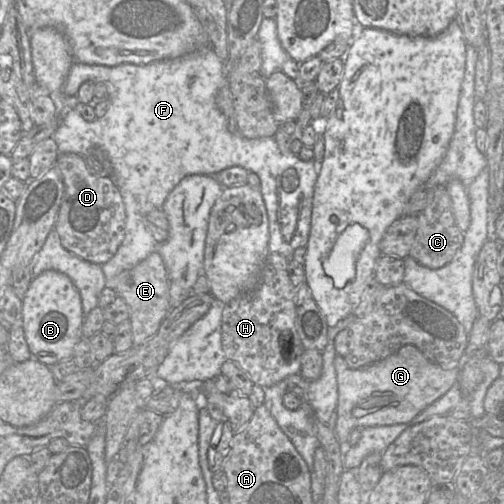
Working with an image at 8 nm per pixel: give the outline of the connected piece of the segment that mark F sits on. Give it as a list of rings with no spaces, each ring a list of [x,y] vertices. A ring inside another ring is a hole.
[[[210,47],[199,48],[175,59],[153,61],[147,64],[122,63],[116,66],[93,65],[74,62],[66,78],[62,93],[75,96],[85,81],[104,82],[109,90],[109,108],[105,115],[93,121],[86,121],[74,107],[69,107],[60,116],[60,124],[51,136],[58,146],[59,153],[76,153],[89,156],[90,149],[101,148],[111,164],[111,177],[121,193],[126,213],[124,238],[116,253],[105,263],[97,264],[73,254],[65,249],[57,231],[53,228],[41,249],[33,257],[30,267],[32,277],[41,272],[54,269],[70,277],[78,289],[83,315],[96,306],[106,280],[111,280],[124,270],[129,270],[145,259],[150,253],[157,252],[157,242],[146,226],[146,214],[153,209],[162,208],[168,194],[186,176],[193,174],[211,175],[236,166],[241,159],[223,160],[222,158],[259,158],[267,159],[269,153],[263,149],[278,147],[274,137],[247,139],[239,133],[231,133],[227,121],[216,104],[216,97],[222,82],[227,78],[228,66]]]

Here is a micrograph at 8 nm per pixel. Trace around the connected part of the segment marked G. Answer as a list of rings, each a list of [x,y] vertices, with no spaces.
[[[404,345],[393,354],[386,358],[372,363],[368,366],[359,369],[350,368],[341,355],[336,354],[334,358],[334,367],[336,370],[337,384],[338,384],[338,404],[337,404],[337,420],[334,428],[334,433],[338,439],[339,445],[348,445],[349,435],[355,428],[364,428],[371,426],[393,425],[399,423],[407,423],[416,417],[421,411],[423,411],[430,404],[435,402],[441,396],[443,396],[456,382],[460,367],[454,367],[452,369],[444,369],[436,363],[430,361],[416,346]]]

